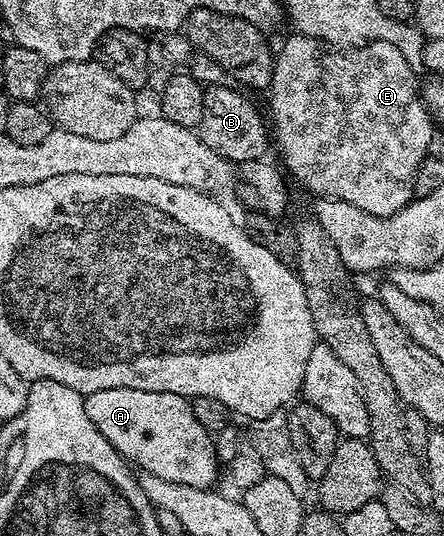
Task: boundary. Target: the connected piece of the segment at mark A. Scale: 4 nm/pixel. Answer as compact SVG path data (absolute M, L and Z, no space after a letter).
M106 388L87 395L84 407L86 408L86 416L90 416L90 420L94 420L94 428L98 428L98 432L102 432L102 436L106 436L106 440L110 440L110 444L114 444L116 451L122 457L127 458L133 467L139 468L141 466L139 469L143 473L162 476L162 480L170 480L174 484L190 484L190 488L202 488L203 490L209 489L215 483L212 482L216 478L216 446L212 443L213 435L206 428L202 428L202 424L198 424L189 399L170 392L142 392L138 388Z

